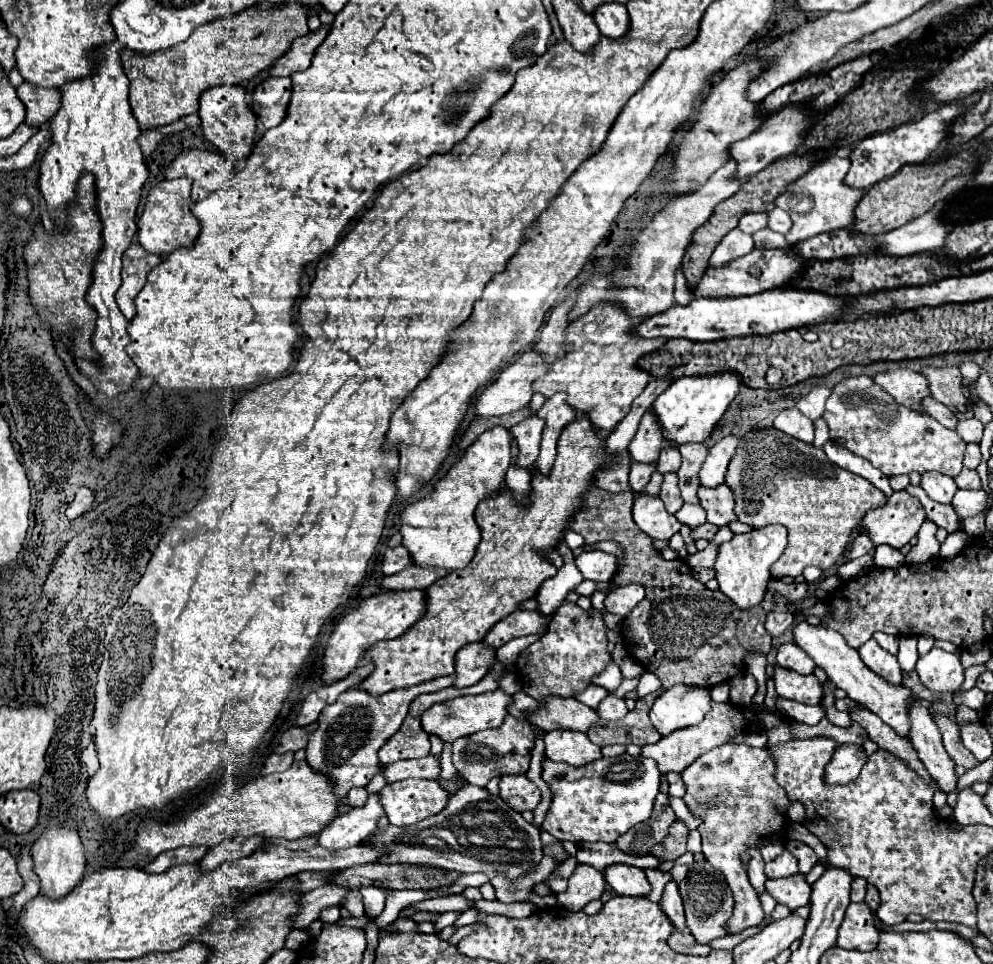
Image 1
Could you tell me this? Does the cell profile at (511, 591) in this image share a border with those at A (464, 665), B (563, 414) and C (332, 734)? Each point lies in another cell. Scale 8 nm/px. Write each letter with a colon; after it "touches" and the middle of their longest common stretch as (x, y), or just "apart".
A: touches (459, 650)
B: touches (555, 449)
C: touches (403, 687)

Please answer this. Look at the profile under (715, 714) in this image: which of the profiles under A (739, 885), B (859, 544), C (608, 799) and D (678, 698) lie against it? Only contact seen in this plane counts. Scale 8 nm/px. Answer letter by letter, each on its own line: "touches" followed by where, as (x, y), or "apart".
A: touches (704, 753)
B: apart
C: touches (655, 762)
D: touches (693, 724)

